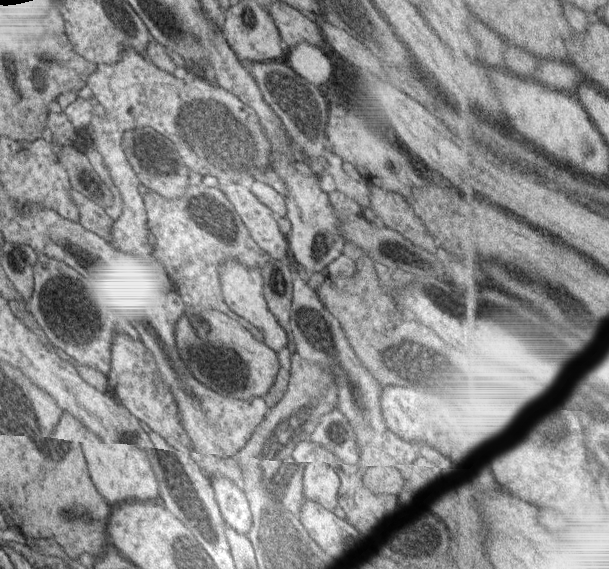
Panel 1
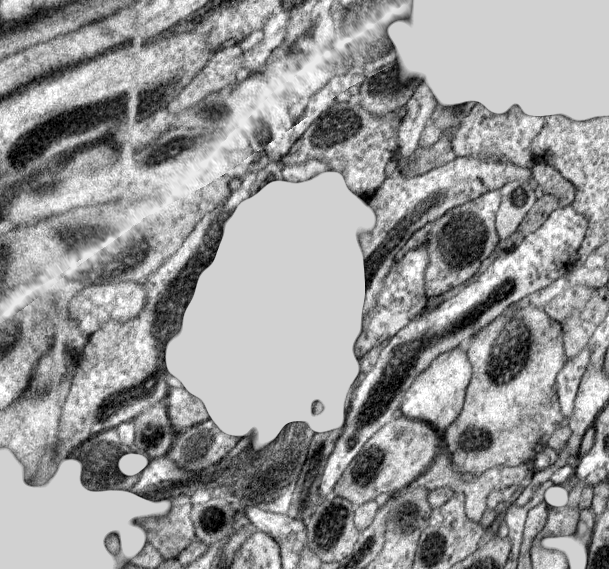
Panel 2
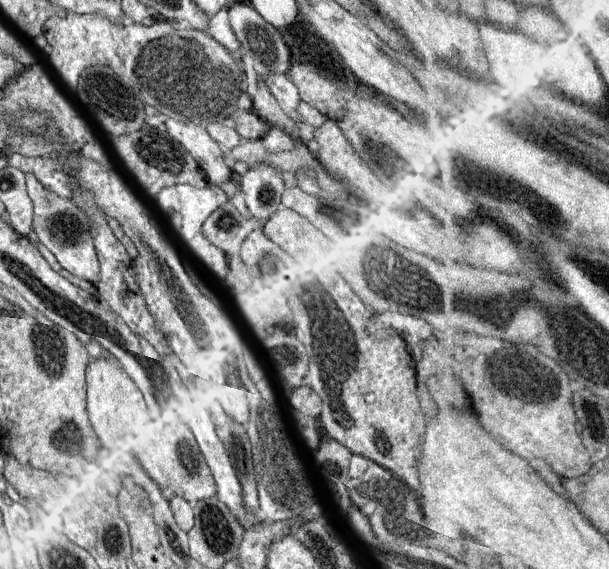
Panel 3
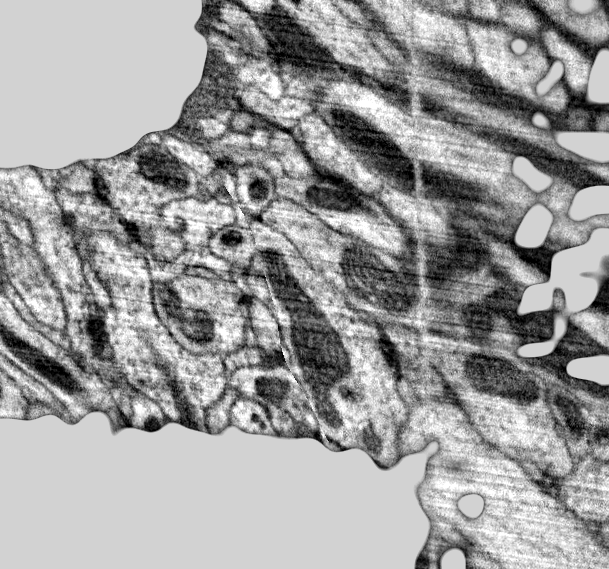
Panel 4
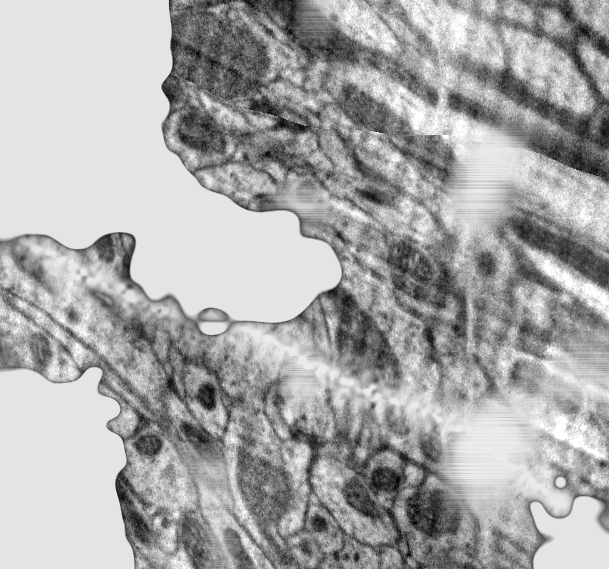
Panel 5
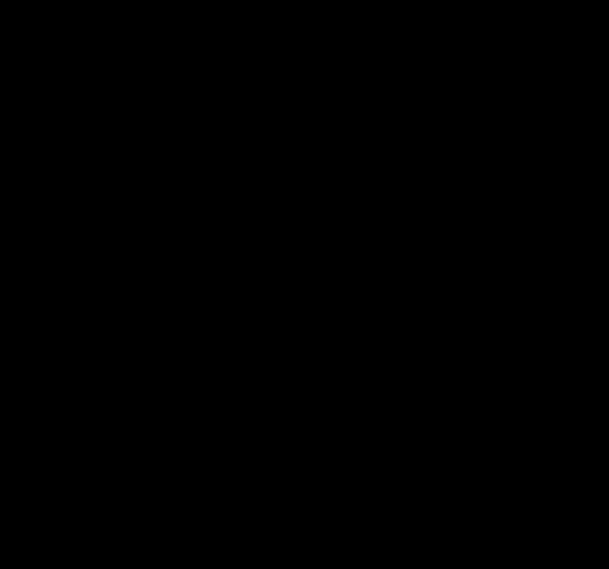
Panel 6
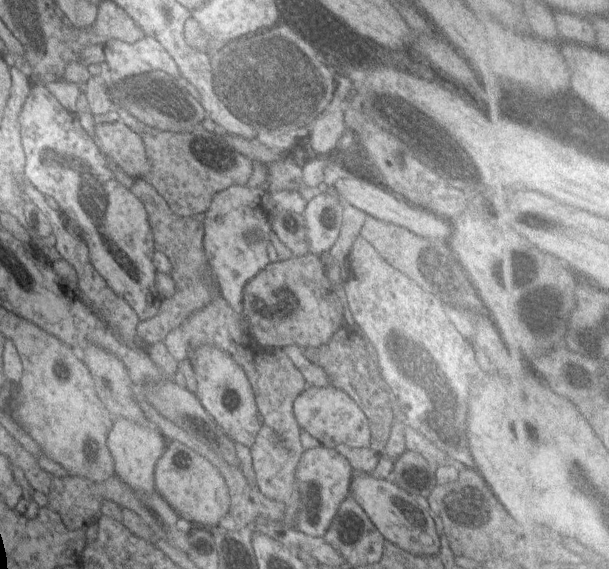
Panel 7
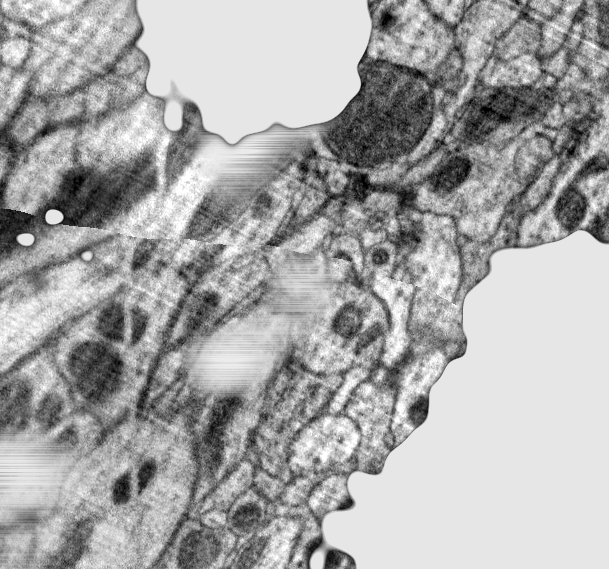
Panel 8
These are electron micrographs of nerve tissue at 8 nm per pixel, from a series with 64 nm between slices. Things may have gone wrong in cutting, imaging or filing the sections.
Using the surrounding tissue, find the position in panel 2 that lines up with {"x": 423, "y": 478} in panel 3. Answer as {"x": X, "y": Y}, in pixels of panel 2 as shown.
{"x": 63, "y": 441}

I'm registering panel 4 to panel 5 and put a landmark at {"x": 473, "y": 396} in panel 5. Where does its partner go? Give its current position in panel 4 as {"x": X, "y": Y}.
{"x": 429, "y": 390}

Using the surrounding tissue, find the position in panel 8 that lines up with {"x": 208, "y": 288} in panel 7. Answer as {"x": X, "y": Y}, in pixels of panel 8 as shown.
{"x": 427, "y": 302}

